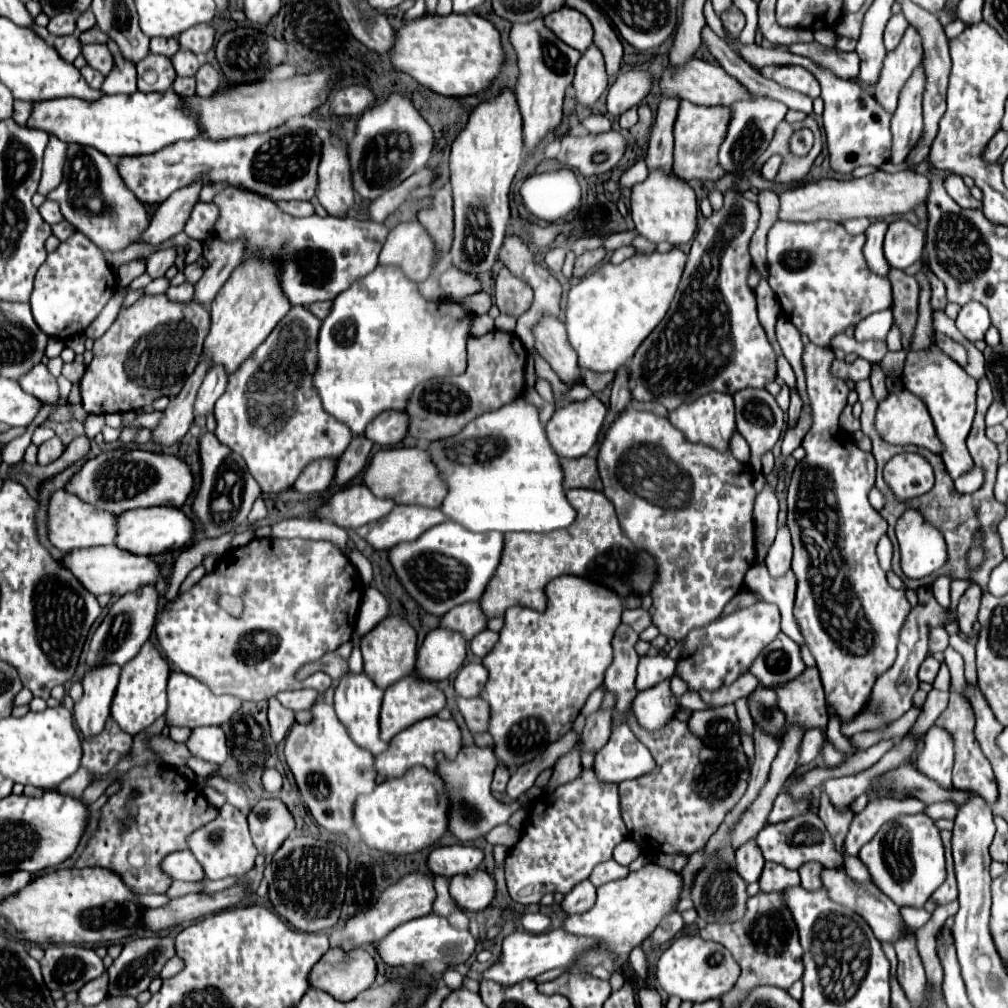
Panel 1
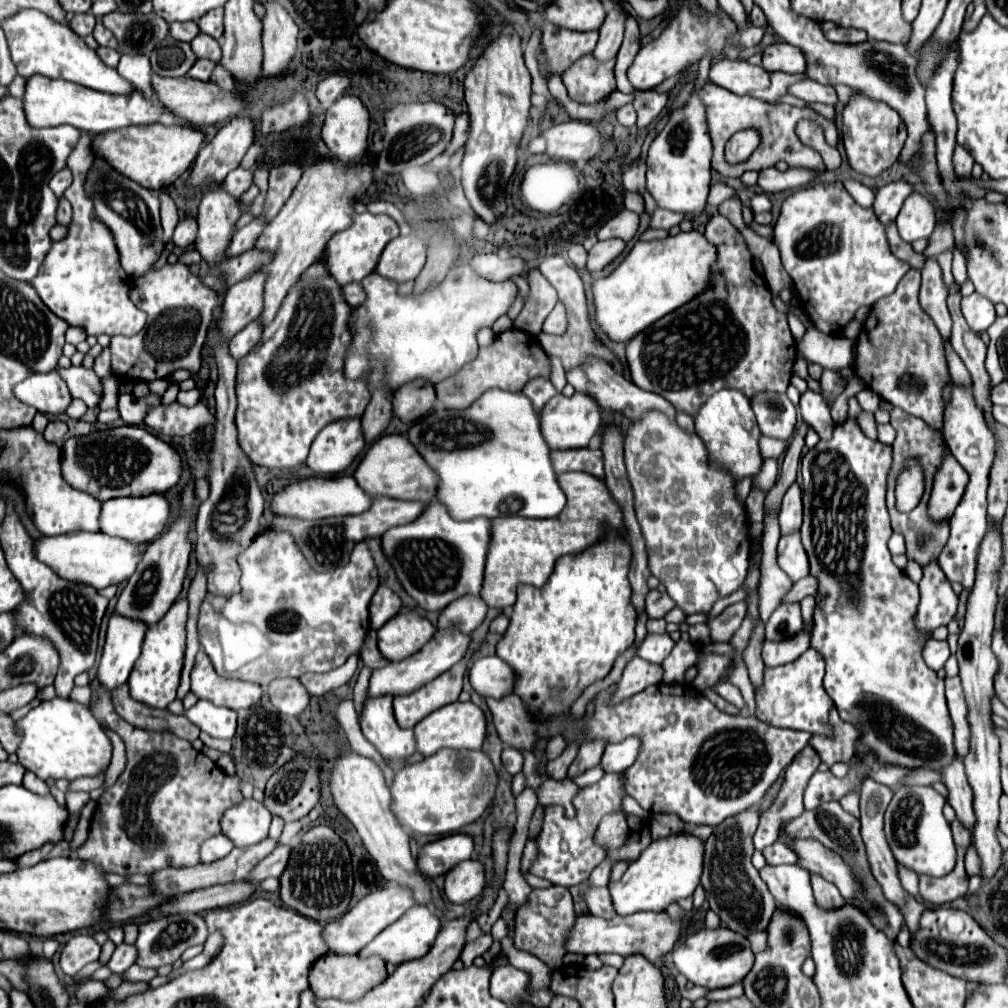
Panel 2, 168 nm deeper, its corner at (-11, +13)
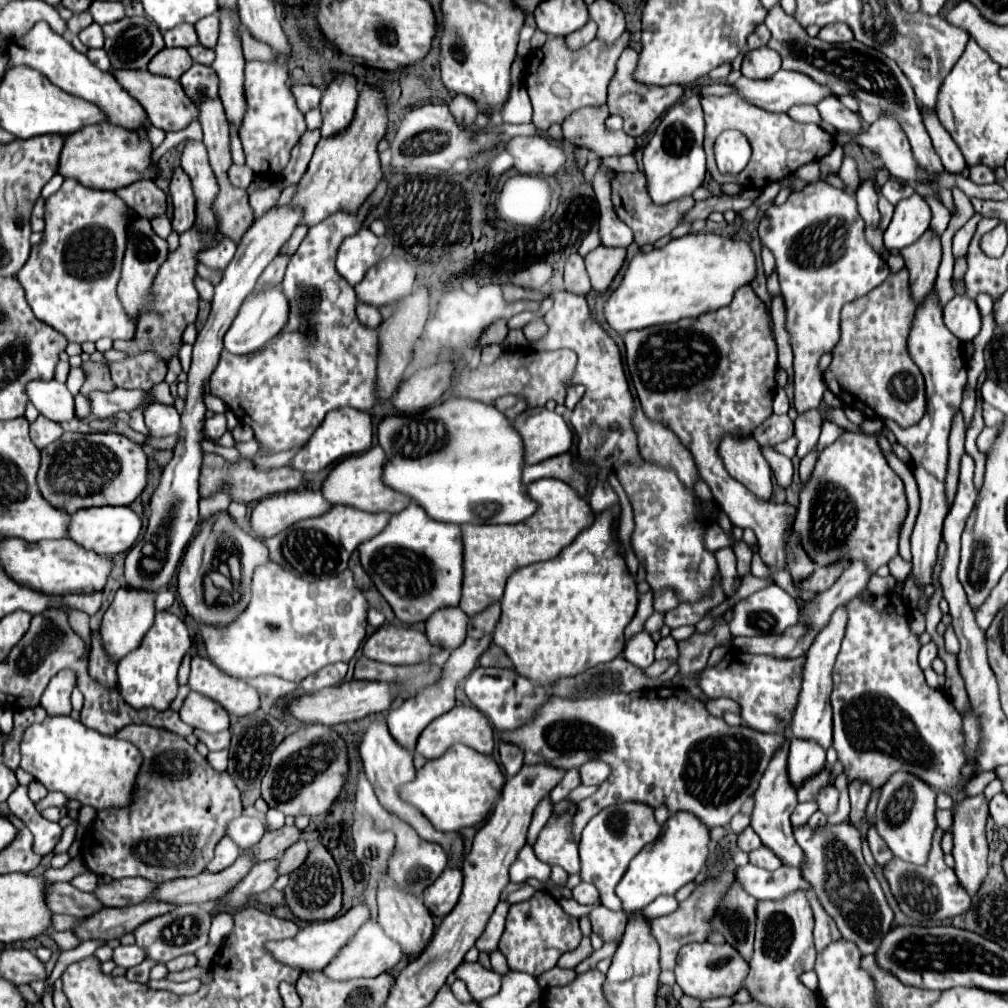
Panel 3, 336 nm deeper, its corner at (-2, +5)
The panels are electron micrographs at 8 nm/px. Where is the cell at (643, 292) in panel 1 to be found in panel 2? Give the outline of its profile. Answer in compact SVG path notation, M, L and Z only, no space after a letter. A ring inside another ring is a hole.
M697 230L679 232L665 240L639 240L613 274L593 284L595 320L599 328L611 342L627 344L649 324L681 308L687 300L693 300L693 296L701 296L705 288L711 288L715 260L715 244Z

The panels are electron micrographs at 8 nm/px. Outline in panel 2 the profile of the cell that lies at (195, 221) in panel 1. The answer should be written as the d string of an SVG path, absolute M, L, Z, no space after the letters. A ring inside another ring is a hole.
M241 166L231 170L225 178L225 190L235 198L239 198L245 190L249 190L251 184L253 184L253 170L247 170Z

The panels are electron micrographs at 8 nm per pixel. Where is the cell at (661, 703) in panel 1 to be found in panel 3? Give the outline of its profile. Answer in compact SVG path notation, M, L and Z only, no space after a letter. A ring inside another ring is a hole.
M668 636L668 638L662 638L658 644L656 644L656 660L670 660L670 662L676 662L678 660L678 642Z

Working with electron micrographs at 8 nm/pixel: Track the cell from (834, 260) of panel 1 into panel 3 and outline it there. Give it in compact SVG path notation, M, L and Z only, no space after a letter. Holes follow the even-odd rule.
M808 184L804 190L792 192L782 206L770 206L766 218L760 222L760 240L776 258L776 272L786 304L786 328L792 336L794 350L794 406L800 412L818 408L826 390L822 372L818 370L820 356L836 346L840 340L840 310L846 302L866 296L872 288L880 286L888 276L890 268L878 252L868 244L864 236L864 220L856 212L856 200L838 188L828 184Z

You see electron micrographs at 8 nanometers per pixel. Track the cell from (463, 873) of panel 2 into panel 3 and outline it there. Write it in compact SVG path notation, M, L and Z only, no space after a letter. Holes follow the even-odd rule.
M446 868L440 878L424 890L424 904L434 916L446 916L456 906L464 884L464 874L458 868Z

